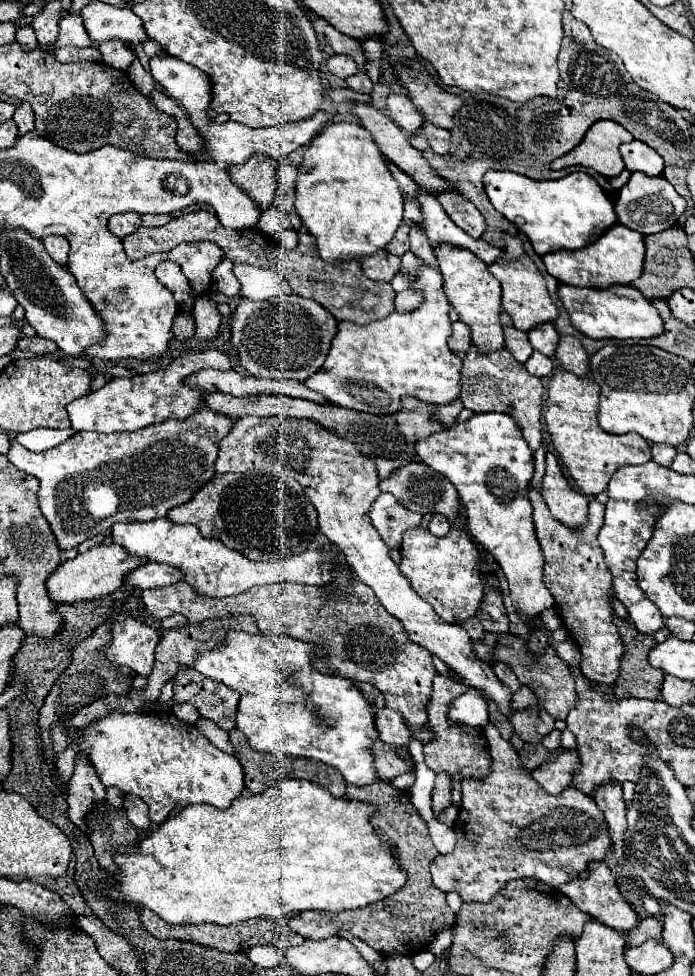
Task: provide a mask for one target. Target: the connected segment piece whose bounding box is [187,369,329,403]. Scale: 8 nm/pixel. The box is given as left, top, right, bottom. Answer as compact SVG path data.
M203 369L199 373L193 373L187 379L189 385L205 389L207 393L223 391L235 397L249 397L259 393L281 393L289 397L309 399L315 403L329 403L319 393L311 391L305 383L297 381L277 381L277 379L257 379L257 377L245 377L237 371L217 371L217 369Z

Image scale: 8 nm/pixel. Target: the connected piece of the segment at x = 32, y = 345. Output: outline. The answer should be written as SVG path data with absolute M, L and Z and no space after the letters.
M21 337L19 343L17 343L17 349L23 349L23 351L31 351L31 353L37 353L37 355L47 355L47 353L57 353L57 343L53 341L47 341L47 339L41 339L41 337Z

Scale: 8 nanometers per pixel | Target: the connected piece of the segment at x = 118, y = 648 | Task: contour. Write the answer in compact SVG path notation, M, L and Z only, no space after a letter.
M119 613L113 623L113 641L107 649L107 659L119 665L129 665L135 673L147 677L155 663L155 645L159 635L149 625Z

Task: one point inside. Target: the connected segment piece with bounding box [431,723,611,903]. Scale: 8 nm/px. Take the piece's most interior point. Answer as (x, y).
(508, 828)

